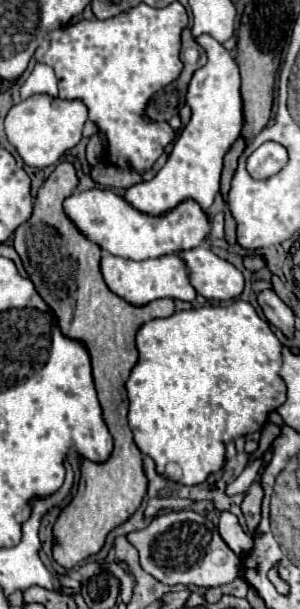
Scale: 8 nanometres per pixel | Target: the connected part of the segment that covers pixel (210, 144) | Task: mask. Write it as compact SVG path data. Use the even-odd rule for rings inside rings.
M210 35L196 37L196 43L204 47L208 61L196 69L186 91L186 105L192 109L190 123L182 129L176 139L168 161L156 173L152 181L140 181L126 189L124 199L138 211L150 215L162 215L176 207L184 199L194 199L202 209L208 209L220 191L222 159L234 141L240 137L244 127L242 97L240 97L240 75L232 55Z

